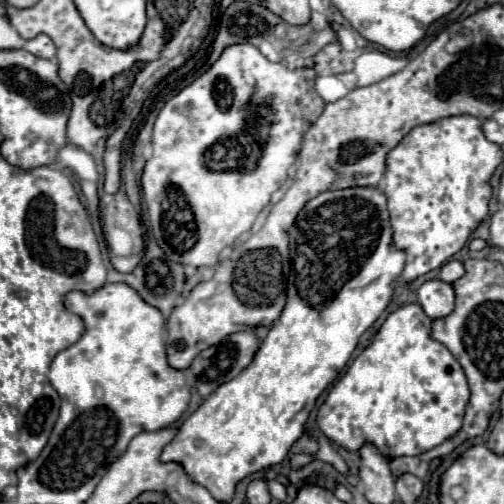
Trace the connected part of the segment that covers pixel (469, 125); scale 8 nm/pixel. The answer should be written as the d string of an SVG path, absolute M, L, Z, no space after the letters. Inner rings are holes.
M471 115L439 119L431 125L415 127L389 155L387 171L383 181L383 191L387 195L387 209L391 215L393 241L399 249L407 251L407 263L403 271L403 281L409 283L415 277L439 269L451 259L461 247L467 245L471 231L487 217L491 187L489 179L497 165L503 161L499 145L487 141L481 133L481 121Z

